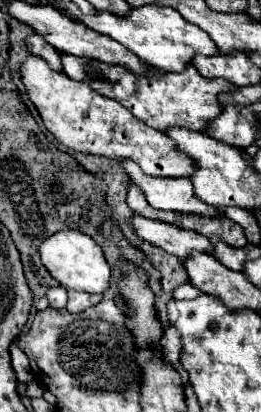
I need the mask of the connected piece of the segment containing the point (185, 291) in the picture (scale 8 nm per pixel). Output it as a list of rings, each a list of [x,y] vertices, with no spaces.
[[[182,284],[178,286],[178,290],[174,290],[174,298],[176,300],[188,300],[188,298],[196,298],[200,292],[196,288],[192,288],[192,284]]]

